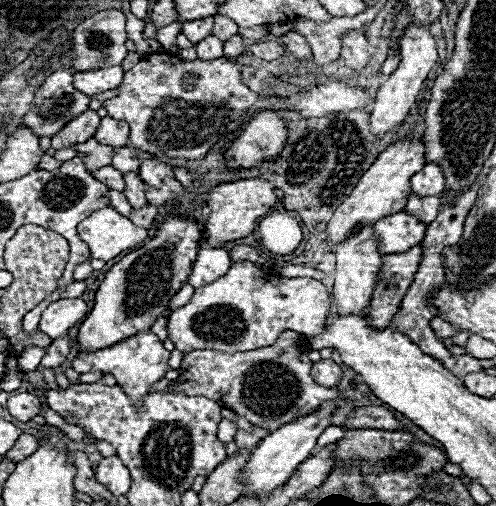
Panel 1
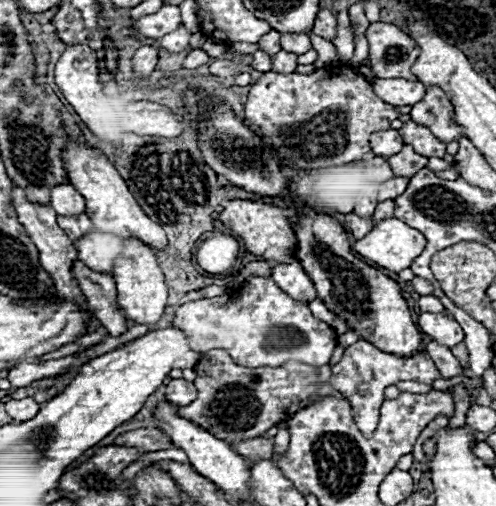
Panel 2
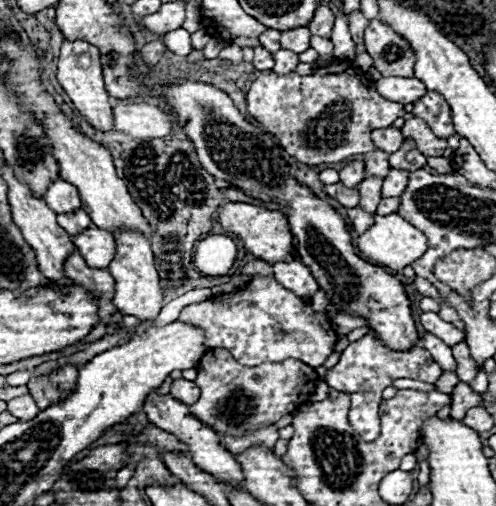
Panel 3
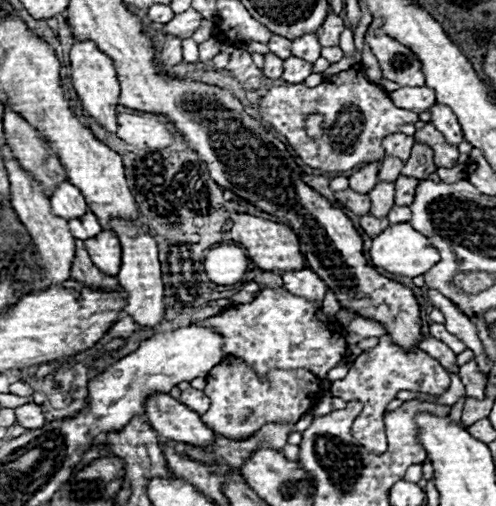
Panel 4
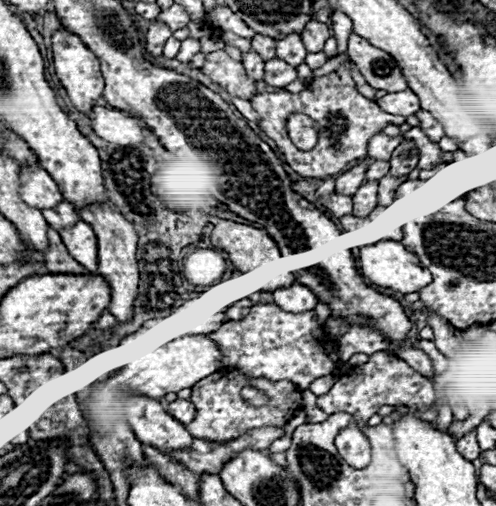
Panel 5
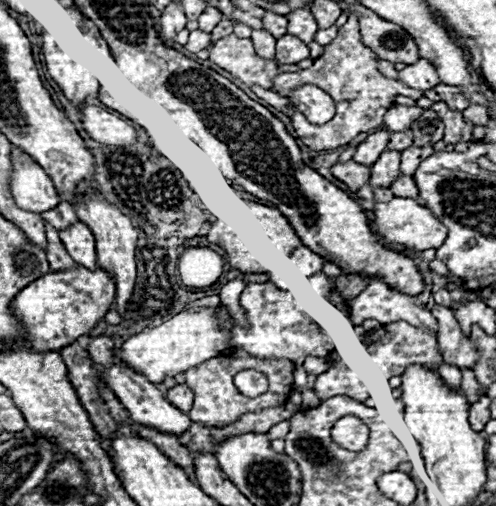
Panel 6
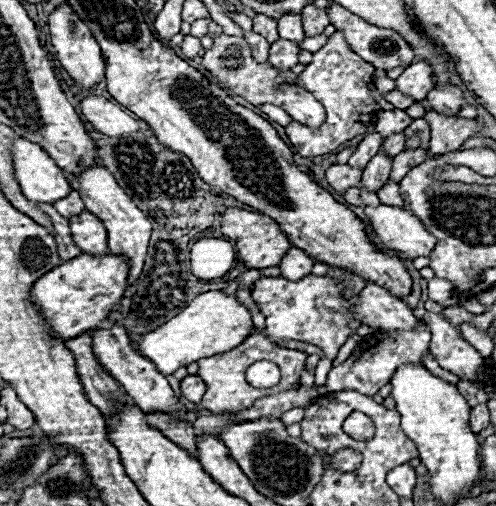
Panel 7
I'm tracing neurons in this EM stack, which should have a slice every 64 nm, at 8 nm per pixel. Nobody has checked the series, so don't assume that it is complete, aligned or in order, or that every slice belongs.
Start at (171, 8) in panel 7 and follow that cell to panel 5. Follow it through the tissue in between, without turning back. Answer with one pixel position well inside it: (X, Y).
(158, 36)

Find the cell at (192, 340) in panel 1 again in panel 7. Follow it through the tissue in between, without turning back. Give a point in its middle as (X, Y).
(313, 311)

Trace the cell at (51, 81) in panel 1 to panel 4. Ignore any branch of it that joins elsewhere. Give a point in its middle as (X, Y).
(442, 118)

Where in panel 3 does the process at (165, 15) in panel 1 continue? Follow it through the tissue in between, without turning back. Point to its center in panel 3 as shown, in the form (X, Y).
(322, 25)

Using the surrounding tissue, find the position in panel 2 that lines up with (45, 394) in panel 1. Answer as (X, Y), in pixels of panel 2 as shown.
(460, 405)

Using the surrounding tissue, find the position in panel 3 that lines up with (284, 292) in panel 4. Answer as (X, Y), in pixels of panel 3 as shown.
(275, 282)

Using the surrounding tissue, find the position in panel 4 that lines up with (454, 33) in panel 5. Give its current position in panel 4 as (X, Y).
(466, 23)

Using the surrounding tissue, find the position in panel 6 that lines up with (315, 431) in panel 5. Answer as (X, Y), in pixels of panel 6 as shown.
(311, 417)

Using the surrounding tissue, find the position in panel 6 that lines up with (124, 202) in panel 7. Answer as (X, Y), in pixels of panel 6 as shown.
(112, 211)

